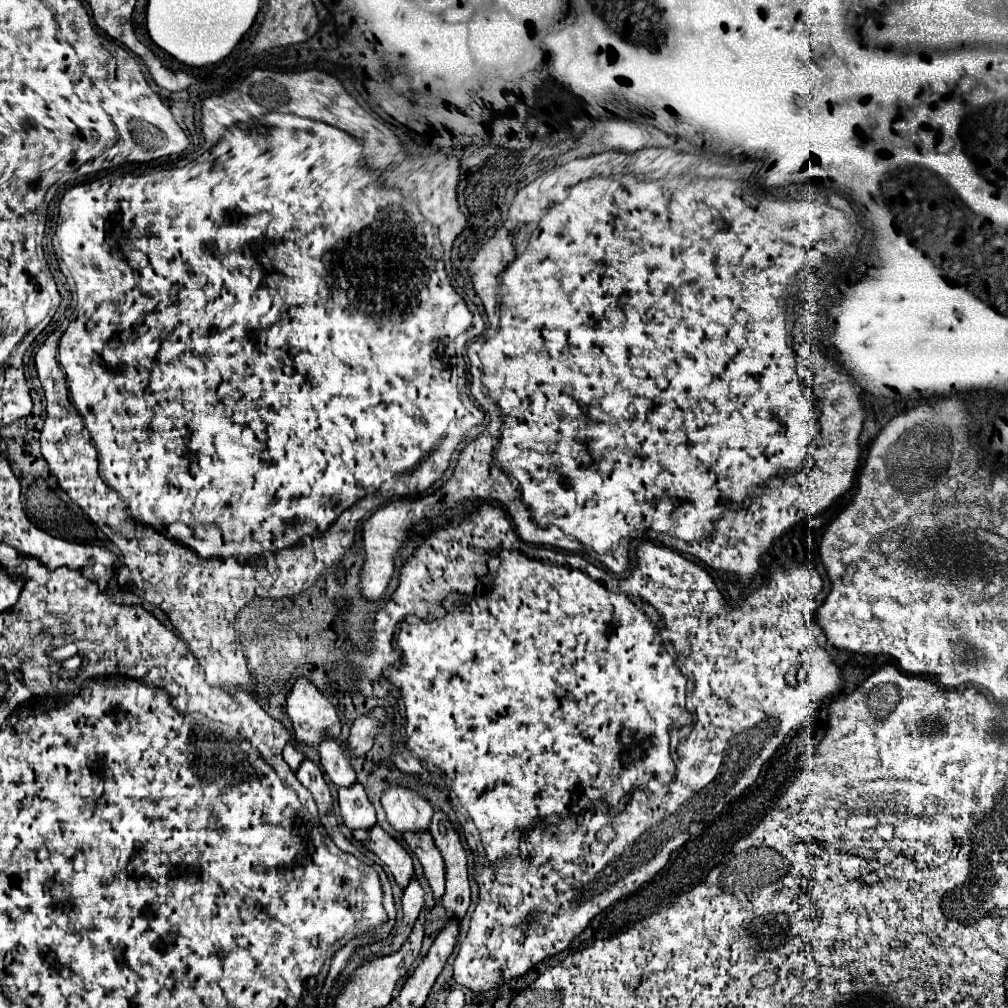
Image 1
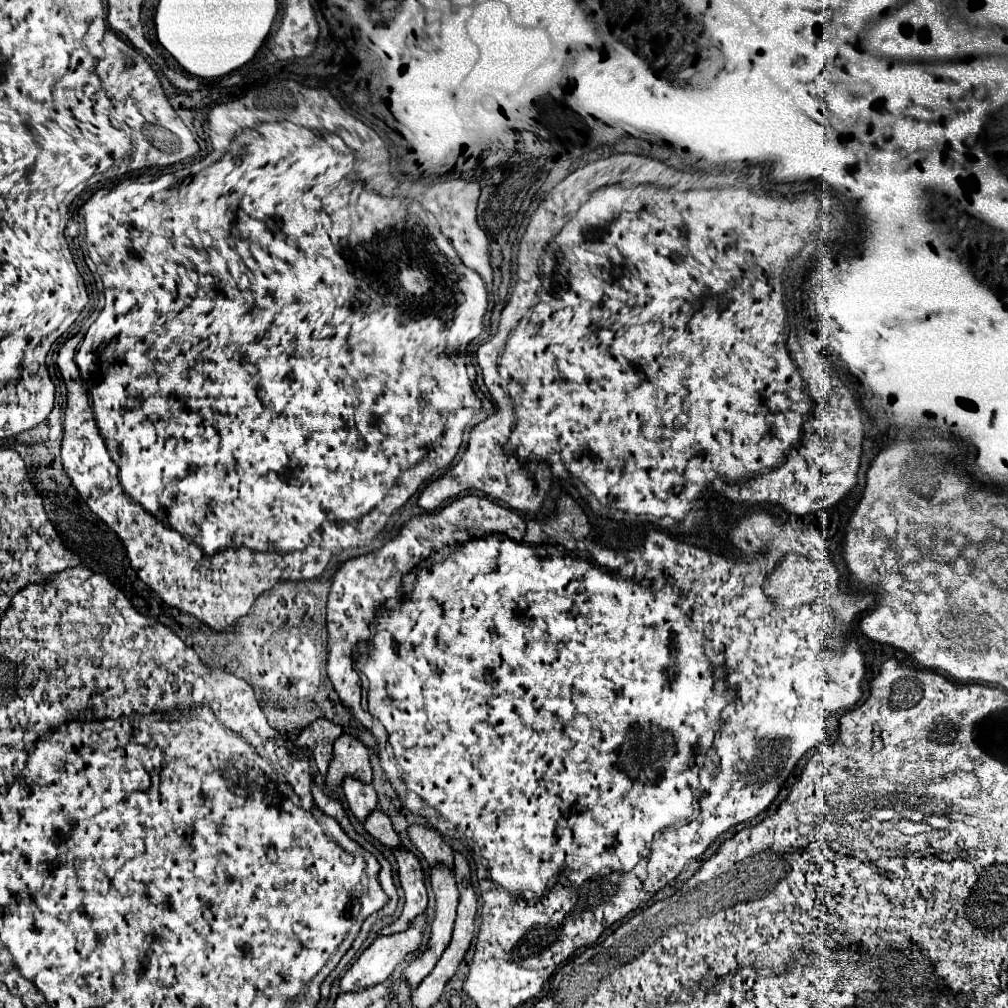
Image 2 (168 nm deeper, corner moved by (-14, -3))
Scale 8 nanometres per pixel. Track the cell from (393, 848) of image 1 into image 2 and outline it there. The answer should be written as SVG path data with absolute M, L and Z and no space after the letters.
M402 847L398 851L394 851L394 855L398 861L400 887L404 889L404 909L402 909L402 915L394 923L380 929L378 935L392 935L392 933L404 931L406 927L410 927L412 919L416 919L418 915L424 913L424 909L428 905L424 875L422 875L422 867L420 867L420 861L416 859L416 855Z

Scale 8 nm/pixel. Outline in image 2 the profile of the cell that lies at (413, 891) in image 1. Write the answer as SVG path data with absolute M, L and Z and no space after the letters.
M426 913L416 917L412 921L412 925L402 931L402 933L394 933L388 937L378 937L362 955L360 959L356 959L356 963L346 971L346 975L340 979L340 991L348 993L348 991L362 991L362 989L370 989L370 985L378 985L384 983L390 973L394 971L394 967L408 955L414 955L420 947L422 941L422 931L424 931L424 923L426 923Z

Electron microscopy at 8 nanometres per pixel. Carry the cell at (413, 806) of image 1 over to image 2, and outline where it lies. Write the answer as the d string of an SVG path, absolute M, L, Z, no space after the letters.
M410 825L408 837L416 845L416 849L424 855L430 869L434 869L436 865L446 865L450 869L454 867L454 851L446 845L438 831L424 825Z

